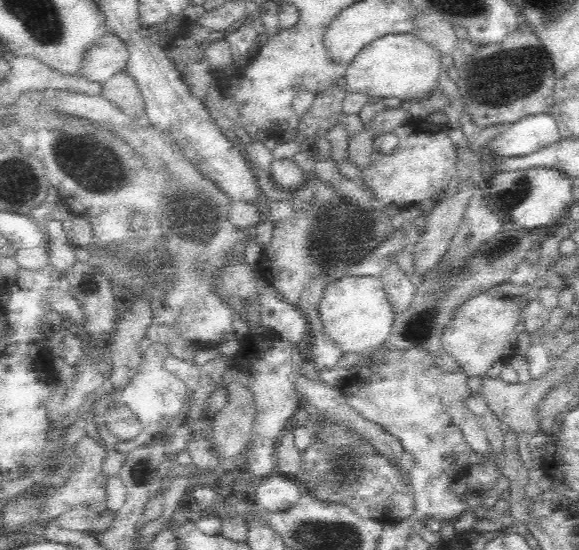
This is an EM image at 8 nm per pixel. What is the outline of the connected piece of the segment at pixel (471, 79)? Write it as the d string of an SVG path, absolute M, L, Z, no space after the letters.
M525 22L521 23L521 26L517 30L510 32L504 38L503 42L497 42L497 44L491 44L491 46L481 46L473 56L471 60L465 62L465 66L461 68L459 72L459 80L457 80L457 88L459 88L459 94L461 94L461 100L465 104L465 110L471 112L471 122L475 122L477 126L495 126L495 124L511 124L511 122L517 122L520 118L533 115L533 114L547 114L549 108L553 106L553 84L557 78L553 74L553 66L551 66L551 60L543 48L543 44L539 41L539 37L534 32L533 26L523 26Z

